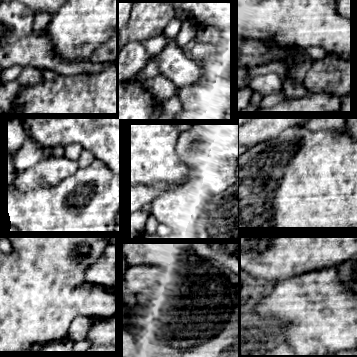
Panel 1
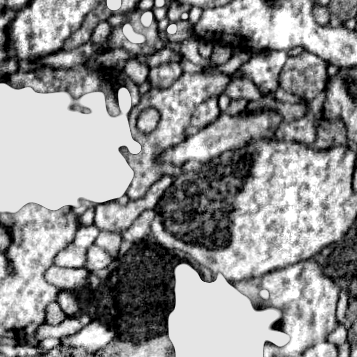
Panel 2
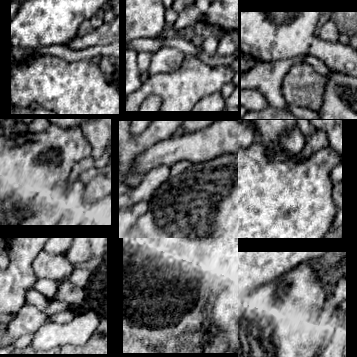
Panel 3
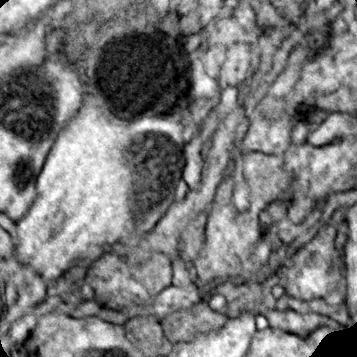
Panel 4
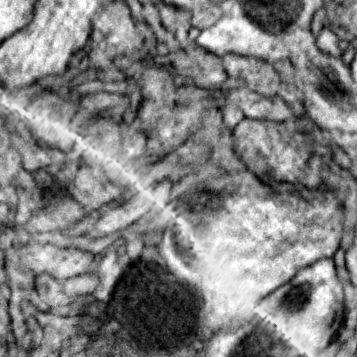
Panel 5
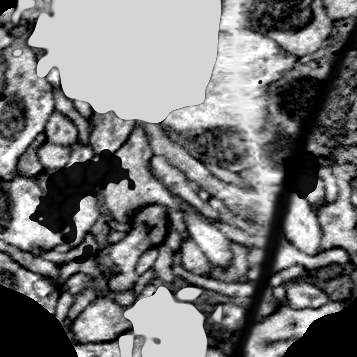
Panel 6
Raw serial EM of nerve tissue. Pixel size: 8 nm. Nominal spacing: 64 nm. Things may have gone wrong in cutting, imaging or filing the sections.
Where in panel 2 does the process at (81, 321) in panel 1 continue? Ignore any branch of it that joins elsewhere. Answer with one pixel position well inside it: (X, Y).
(55, 315)

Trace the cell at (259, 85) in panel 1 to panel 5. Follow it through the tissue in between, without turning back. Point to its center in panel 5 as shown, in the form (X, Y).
(271, 109)

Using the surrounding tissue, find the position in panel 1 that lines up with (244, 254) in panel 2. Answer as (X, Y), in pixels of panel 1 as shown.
(279, 256)

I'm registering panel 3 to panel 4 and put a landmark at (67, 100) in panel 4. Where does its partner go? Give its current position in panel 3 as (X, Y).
(227, 306)

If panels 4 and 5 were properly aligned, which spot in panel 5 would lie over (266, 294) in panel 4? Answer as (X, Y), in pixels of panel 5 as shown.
(173, 53)

